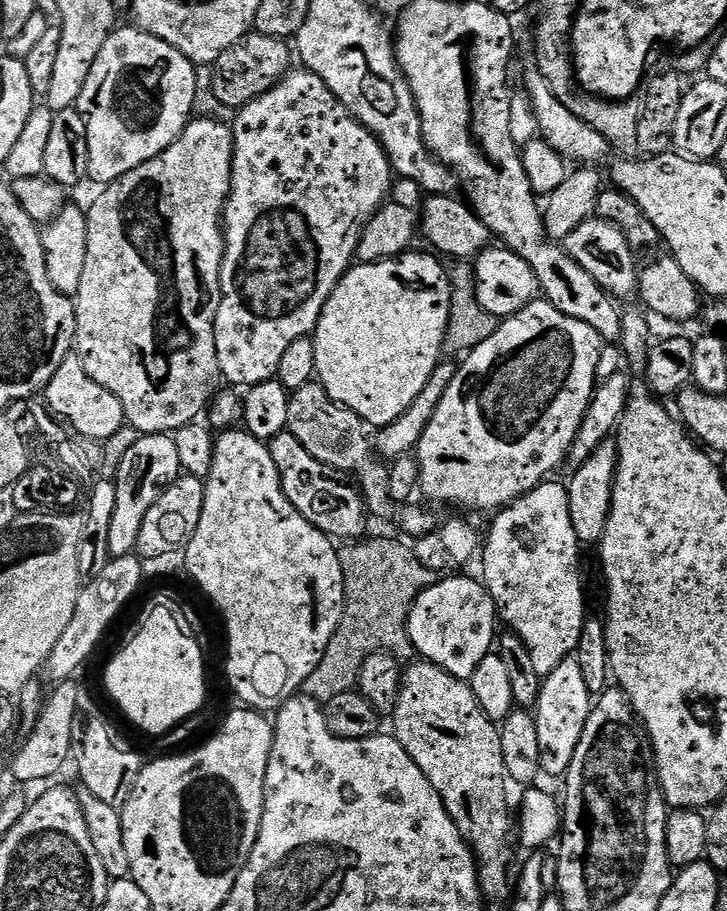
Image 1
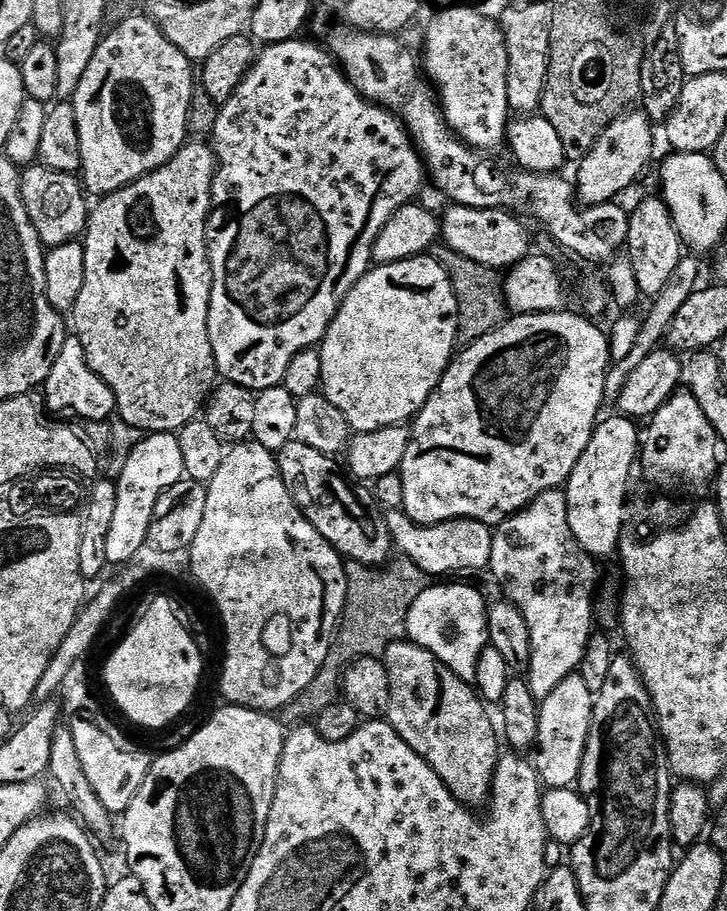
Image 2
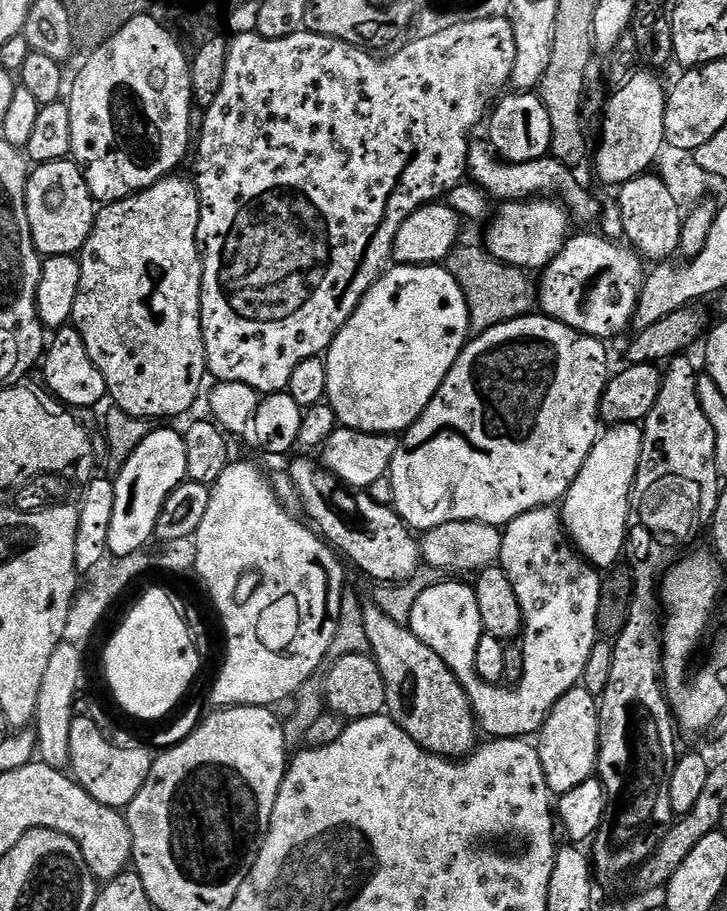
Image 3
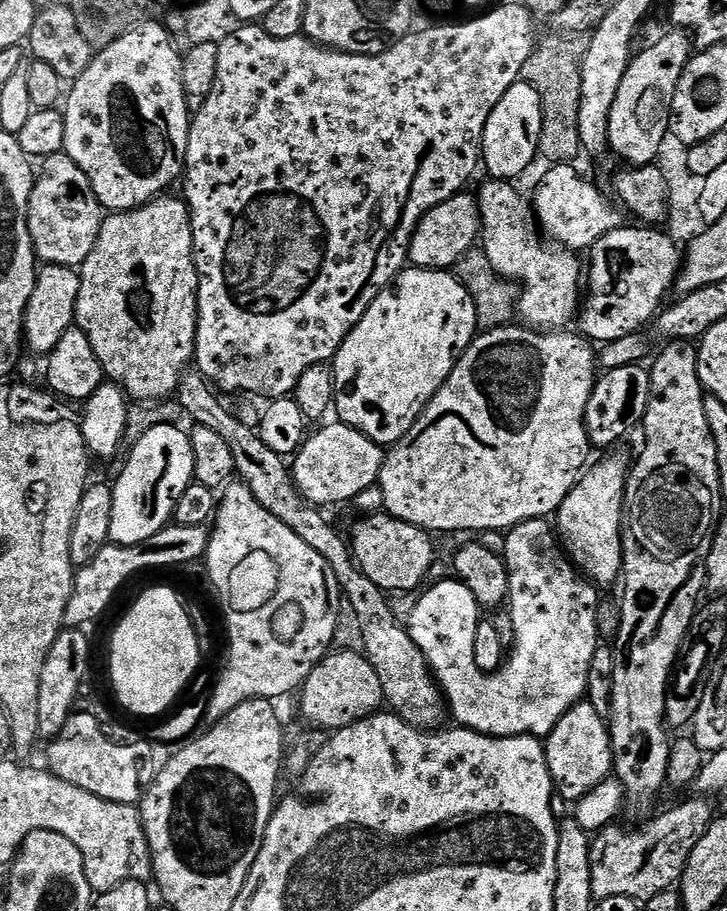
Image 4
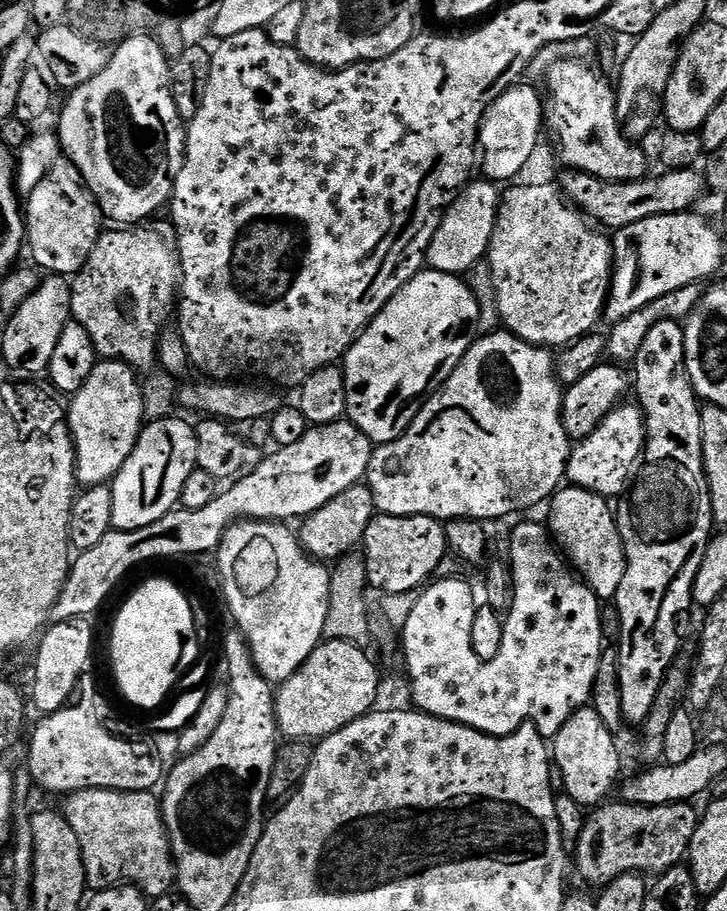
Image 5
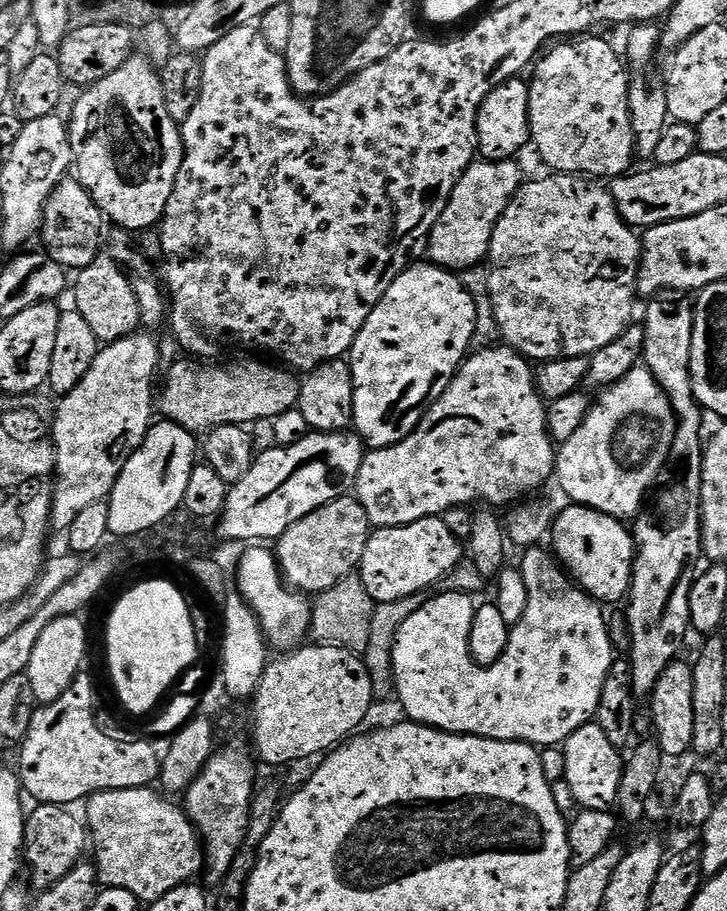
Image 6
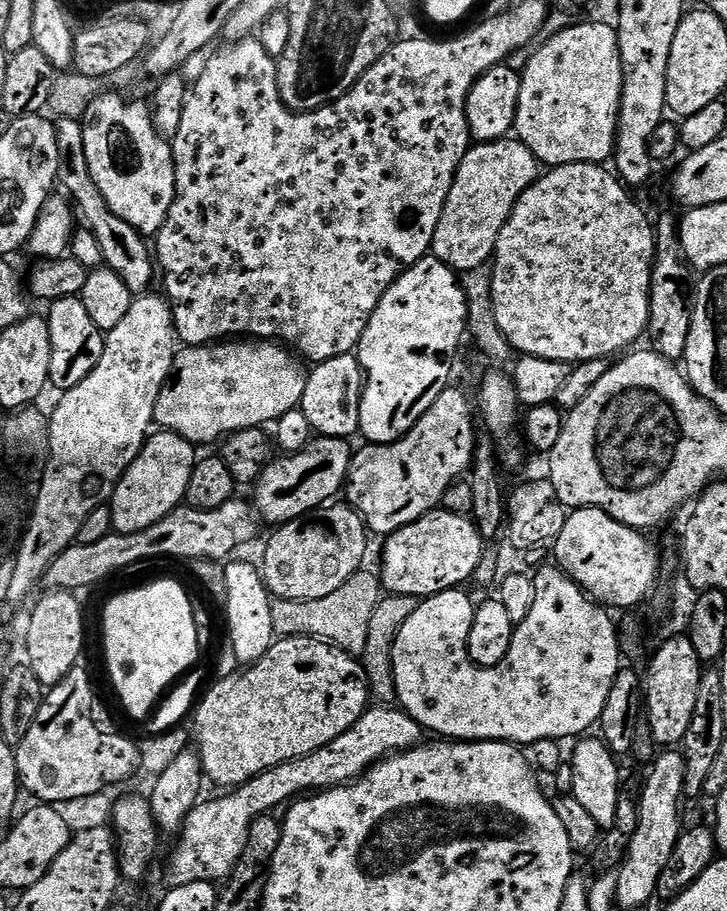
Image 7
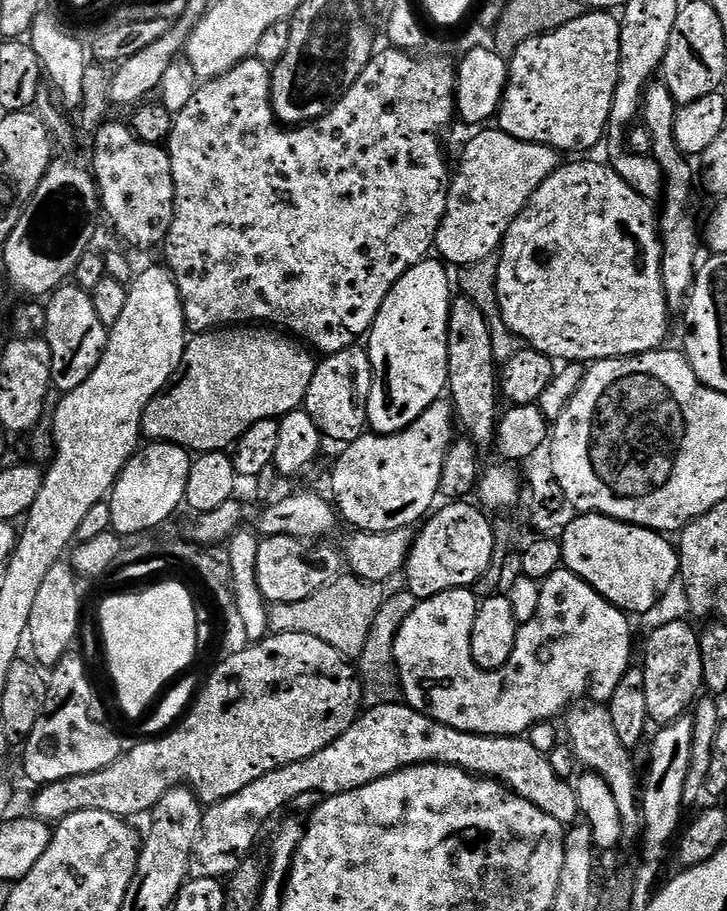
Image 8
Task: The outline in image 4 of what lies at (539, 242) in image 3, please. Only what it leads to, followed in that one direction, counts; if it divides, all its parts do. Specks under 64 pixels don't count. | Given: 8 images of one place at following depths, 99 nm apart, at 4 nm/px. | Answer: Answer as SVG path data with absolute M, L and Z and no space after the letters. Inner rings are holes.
M575 163L551 165L547 169L549 172L541 178L536 193L530 196L530 203L539 231L547 239L580 254L583 253L583 248L584 251L590 250L598 238L610 234L610 230L625 227L626 220L625 213L611 199L608 201L608 196L597 189L587 175L580 176L576 167Z

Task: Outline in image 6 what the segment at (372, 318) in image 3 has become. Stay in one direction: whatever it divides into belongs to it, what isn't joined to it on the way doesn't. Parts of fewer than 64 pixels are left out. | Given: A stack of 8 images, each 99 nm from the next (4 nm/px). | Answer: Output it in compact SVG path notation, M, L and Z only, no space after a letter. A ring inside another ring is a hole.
M416 262L409 266L388 287L386 294L378 302L378 306L374 306L370 318L366 318L362 330L357 334L356 340L350 349L352 381L354 382L354 414L352 415L352 419L354 421L355 431L369 449L389 448L405 440L420 425L420 419L428 413L432 403L438 398L442 398L442 394L450 386L453 376L456 375L456 371L460 369L461 364L464 363L466 357L469 355L470 349L473 347L472 335L476 332L476 302L473 300L467 288L464 287L461 277L453 274L449 269L437 268L431 262L419 263Z

